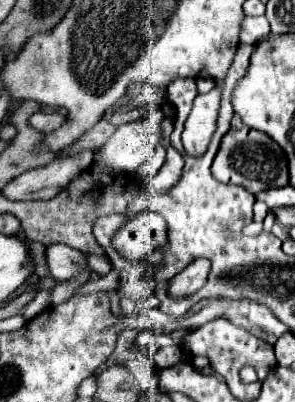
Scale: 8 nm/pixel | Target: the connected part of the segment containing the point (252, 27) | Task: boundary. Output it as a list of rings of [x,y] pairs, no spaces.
[[[246,16],[240,24],[240,38],[246,38],[250,44],[254,44],[260,36],[266,36],[270,34],[270,26],[268,26],[268,20],[266,16],[256,16],[256,18],[250,18]]]

